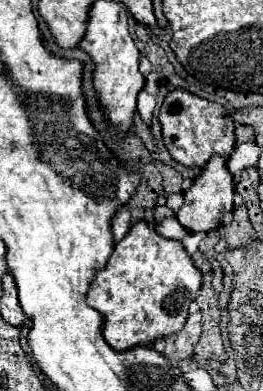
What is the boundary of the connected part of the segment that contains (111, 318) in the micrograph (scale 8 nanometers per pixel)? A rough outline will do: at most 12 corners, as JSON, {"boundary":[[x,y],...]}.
{"boundary":[[141,220],[87,304],[115,350],[179,332],[197,268]]}

